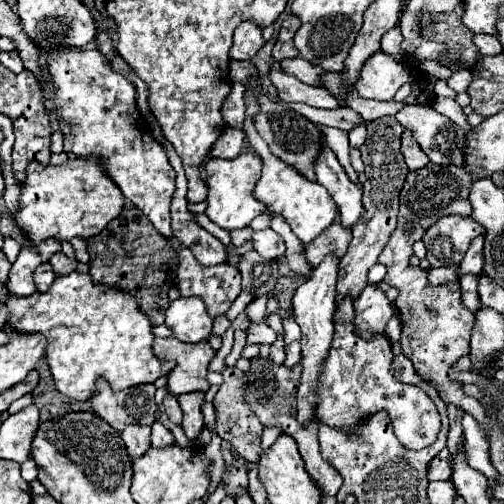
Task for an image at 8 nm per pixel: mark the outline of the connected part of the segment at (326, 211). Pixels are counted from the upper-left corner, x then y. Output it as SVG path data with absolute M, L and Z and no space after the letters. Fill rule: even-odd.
M252 82L252 92L248 92L248 96L244 98L246 102L246 122L244 122L244 132L250 146L254 148L254 152L264 158L264 170L262 170L262 178L258 180L256 188L254 188L254 198L258 198L260 202L266 204L268 216L282 216L288 226L292 228L292 232L300 238L302 244L308 244L310 240L314 240L324 228L330 226L330 222L336 216L336 208L334 208L334 200L330 198L330 194L326 194L326 188L318 186L318 182L310 182L306 178L302 178L302 174L298 174L296 170L290 170L290 166L282 166L282 162L278 162L276 158L272 158L266 142L258 136L258 132L254 130L252 124L252 114L258 112L258 102L254 98L256 94L256 82Z

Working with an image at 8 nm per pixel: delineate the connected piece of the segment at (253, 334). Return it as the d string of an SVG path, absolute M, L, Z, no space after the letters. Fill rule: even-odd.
M264 319L260 323L251 323L246 332L247 344L272 345L276 340L276 333L268 326Z

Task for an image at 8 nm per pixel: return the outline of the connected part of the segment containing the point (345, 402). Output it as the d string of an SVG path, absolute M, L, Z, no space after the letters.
M352 298L340 302L336 310L336 332L330 346L330 358L326 358L326 366L322 366L322 386L318 388L320 406L316 416L322 424L334 426L344 432L358 432L358 426L366 422L378 410L386 410L390 420L394 422L396 438L412 450L426 448L434 442L440 430L440 416L434 402L426 396L424 390L416 386L400 384L392 372L390 364L394 360L390 342L386 336L372 338L370 342L358 338L354 334L354 308Z

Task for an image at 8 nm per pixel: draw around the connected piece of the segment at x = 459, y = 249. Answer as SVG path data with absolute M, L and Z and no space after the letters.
M454 214L440 218L422 236L422 242L428 250L426 258L430 262L430 268L458 264L466 254L470 242L480 234L484 234L484 226L470 216Z

